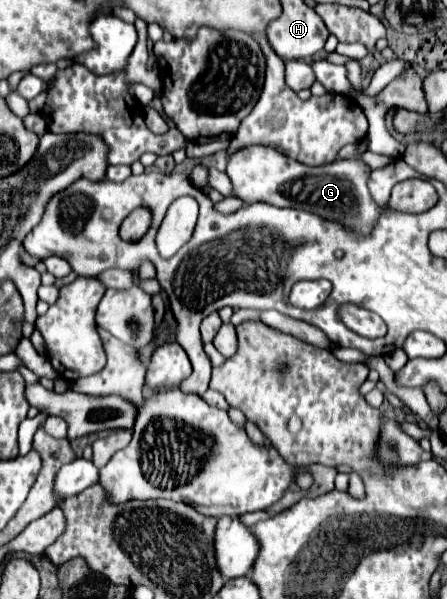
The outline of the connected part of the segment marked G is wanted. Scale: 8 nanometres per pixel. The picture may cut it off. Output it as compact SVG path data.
M264 145L244 147L228 159L226 167L226 175L232 183L232 195L242 199L246 205L264 201L276 207L310 211L356 233L372 231L380 217L380 207L372 203L372 195L366 185L370 171L372 169L362 159L336 159L324 167L308 167Z

